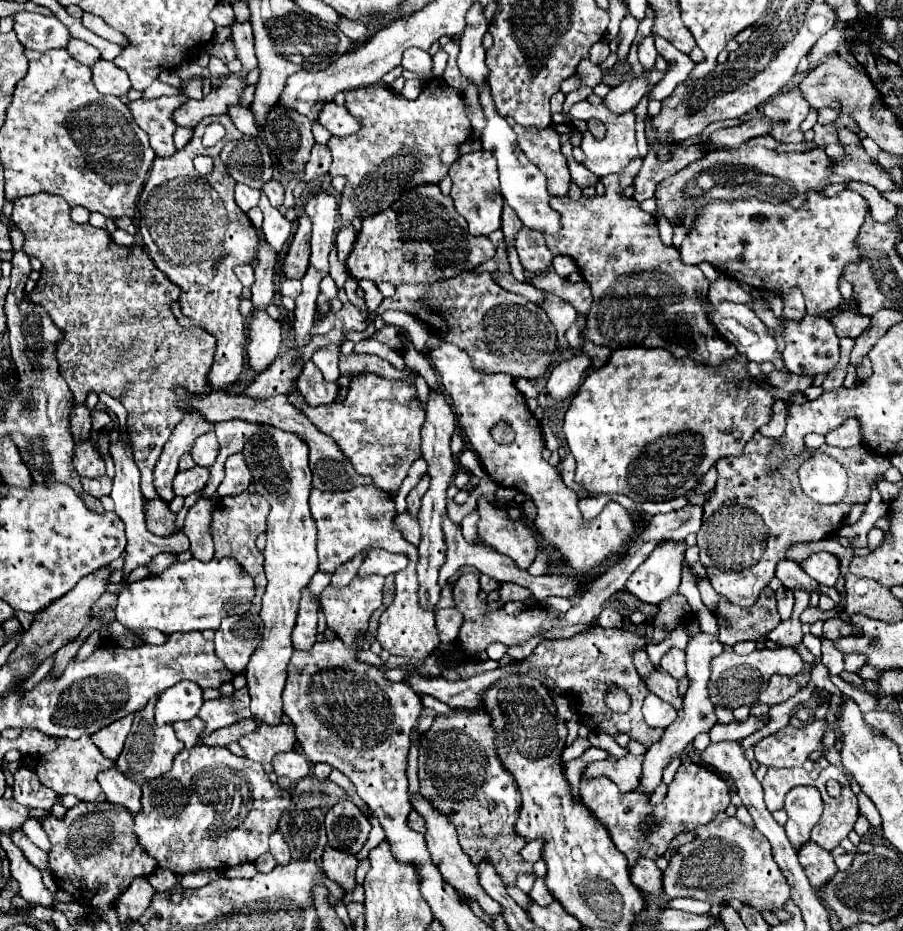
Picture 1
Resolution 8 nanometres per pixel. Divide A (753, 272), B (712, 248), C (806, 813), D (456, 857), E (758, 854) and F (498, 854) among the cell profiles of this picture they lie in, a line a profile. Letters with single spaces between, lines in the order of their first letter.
A B
C
D
E
F

